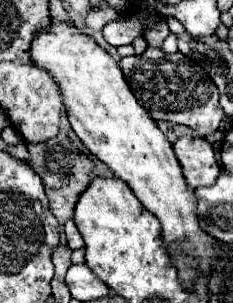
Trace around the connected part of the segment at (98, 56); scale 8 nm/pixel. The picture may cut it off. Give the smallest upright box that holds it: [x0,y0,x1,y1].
[30,18,214,286]

